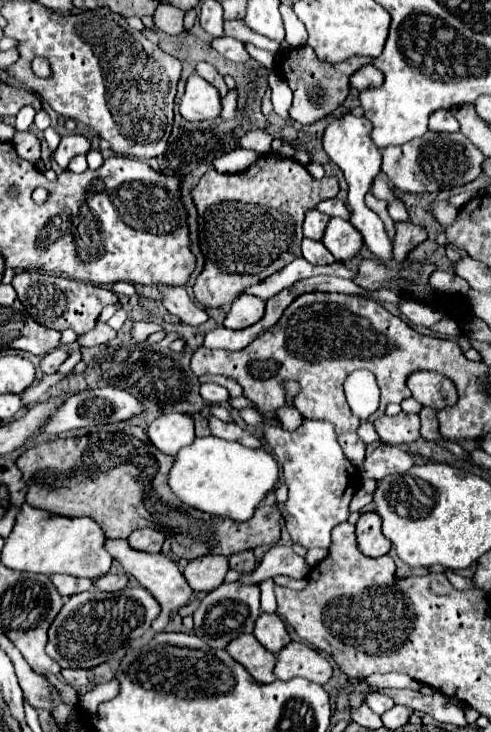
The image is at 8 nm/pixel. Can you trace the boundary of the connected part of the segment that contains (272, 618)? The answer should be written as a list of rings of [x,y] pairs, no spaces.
[[[261,614],[257,618],[253,634],[273,654],[277,654],[281,648],[285,648],[291,642],[287,628],[277,614]]]

